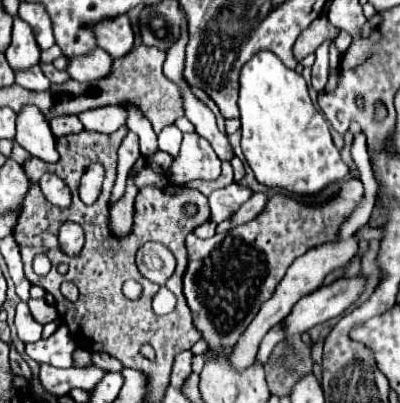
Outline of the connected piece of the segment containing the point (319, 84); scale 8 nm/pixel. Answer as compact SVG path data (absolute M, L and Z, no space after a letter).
M325 39L319 49L315 51L315 63L313 63L313 75L311 75L311 81L313 81L313 89L315 91L323 91L325 89L325 83L327 83L327 69L329 69L329 47L331 47L333 39Z

